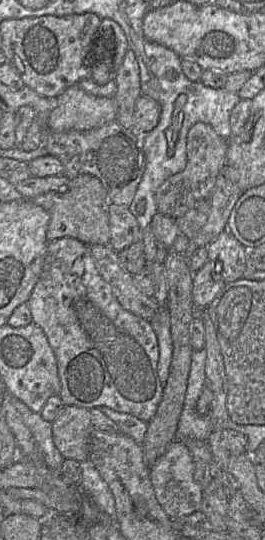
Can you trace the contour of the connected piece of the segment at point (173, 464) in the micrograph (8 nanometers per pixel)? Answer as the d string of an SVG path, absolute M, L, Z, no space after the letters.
M175 440L150 469L156 498L171 519L192 514L201 508L204 488L195 479L195 464L185 441Z

